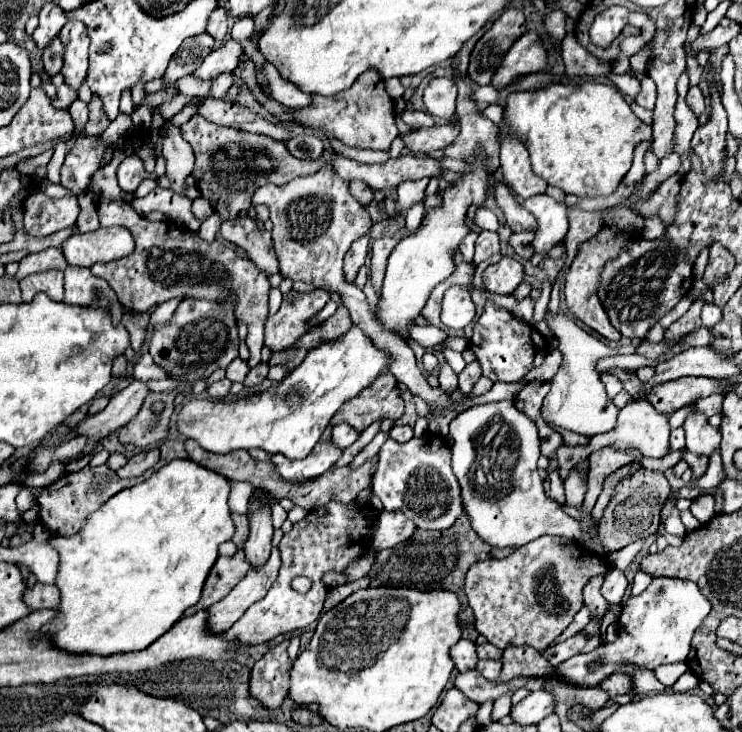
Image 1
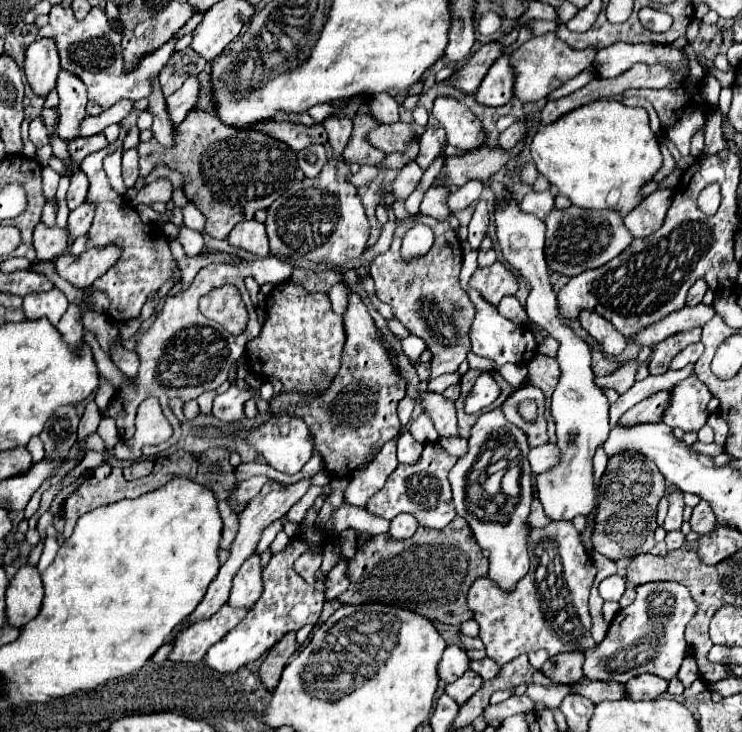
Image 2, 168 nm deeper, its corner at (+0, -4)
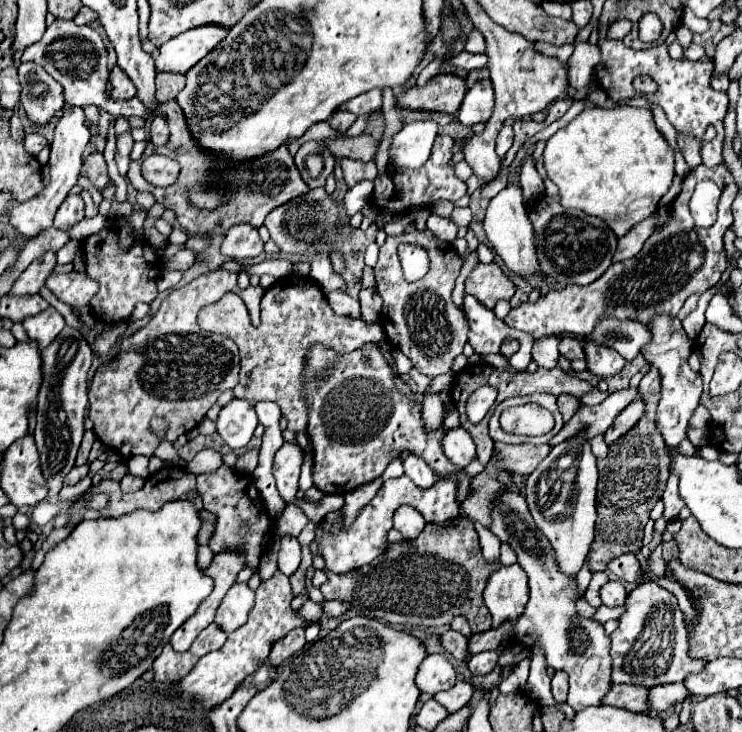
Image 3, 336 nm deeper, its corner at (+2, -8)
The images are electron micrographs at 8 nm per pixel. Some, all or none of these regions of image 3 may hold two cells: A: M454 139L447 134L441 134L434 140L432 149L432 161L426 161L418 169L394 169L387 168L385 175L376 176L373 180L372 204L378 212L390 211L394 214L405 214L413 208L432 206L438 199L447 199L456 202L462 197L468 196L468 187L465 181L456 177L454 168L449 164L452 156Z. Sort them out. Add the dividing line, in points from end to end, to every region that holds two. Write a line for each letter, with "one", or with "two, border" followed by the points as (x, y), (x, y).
A: one

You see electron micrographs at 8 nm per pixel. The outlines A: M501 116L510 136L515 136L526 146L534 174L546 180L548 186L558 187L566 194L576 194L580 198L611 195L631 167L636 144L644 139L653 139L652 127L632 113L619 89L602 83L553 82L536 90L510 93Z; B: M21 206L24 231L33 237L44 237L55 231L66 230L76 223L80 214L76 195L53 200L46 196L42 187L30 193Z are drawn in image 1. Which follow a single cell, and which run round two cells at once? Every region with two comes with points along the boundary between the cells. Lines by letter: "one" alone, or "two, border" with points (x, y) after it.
A: one
B: one

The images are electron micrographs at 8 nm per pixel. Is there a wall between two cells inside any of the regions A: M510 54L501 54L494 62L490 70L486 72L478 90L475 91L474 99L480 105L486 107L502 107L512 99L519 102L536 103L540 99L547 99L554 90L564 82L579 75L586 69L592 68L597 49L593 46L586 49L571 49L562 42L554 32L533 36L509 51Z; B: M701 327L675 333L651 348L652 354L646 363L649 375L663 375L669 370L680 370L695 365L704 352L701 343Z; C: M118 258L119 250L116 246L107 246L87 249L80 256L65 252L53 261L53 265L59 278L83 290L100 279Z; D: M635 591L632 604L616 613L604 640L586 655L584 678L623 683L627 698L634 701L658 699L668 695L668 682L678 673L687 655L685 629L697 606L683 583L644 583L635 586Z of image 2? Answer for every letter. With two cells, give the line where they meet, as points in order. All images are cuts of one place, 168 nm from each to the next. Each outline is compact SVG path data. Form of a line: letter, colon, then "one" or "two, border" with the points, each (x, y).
A: two, border (509, 54), (508, 61), (513, 79), (513, 98)
B: two, border (700, 342), (692, 343), (685, 347), (672, 360), (668, 367), (669, 369)
C: one
D: two, border (668, 681), (654, 674), (643, 673), (631, 678), (625, 684)

